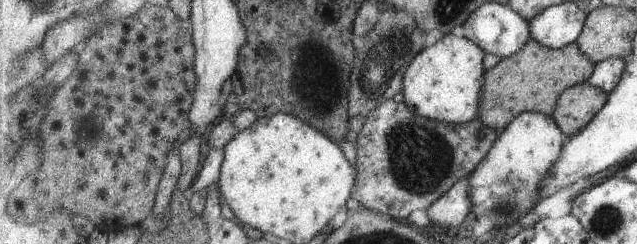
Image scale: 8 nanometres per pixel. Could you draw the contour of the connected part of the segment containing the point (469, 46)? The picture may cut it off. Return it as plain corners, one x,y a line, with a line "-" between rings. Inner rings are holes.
446,34
435,44
426,47
409,66
403,81
403,96
409,109
427,119
435,119
440,122
453,125
466,124
479,118
482,107
482,93
485,92
484,55
486,51
481,49
476,42
465,37

